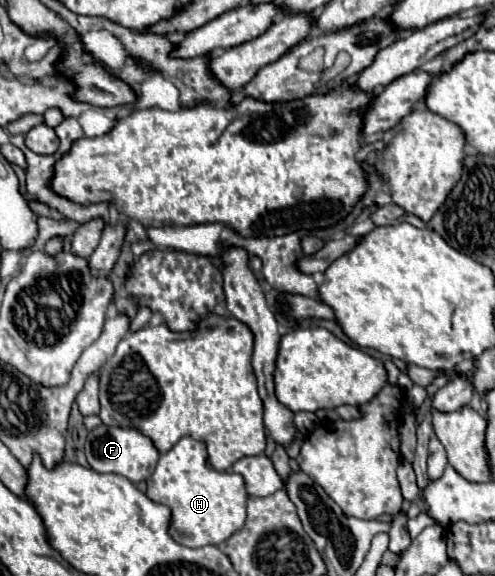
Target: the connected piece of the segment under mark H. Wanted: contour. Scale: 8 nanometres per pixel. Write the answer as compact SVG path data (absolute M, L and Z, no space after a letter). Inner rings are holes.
M181 438L157 462L153 476L147 480L147 498L165 504L171 510L169 534L175 542L199 548L207 544L221 544L245 524L247 492L243 478L235 472L211 470L207 464L207 450L203 442Z

